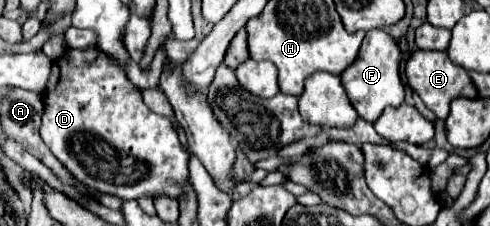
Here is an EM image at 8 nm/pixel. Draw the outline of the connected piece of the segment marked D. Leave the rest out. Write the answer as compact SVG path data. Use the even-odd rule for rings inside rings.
M87 46L87 48L67 48L65 54L53 62L51 74L49 74L45 92L43 92L43 116L41 116L39 134L41 134L43 142L47 144L47 148L55 154L55 158L59 158L59 162L61 162L81 184L85 184L85 186L89 186L91 190L97 190L97 192L101 192L101 194L117 196L117 198L121 198L123 202L127 202L127 200L139 200L139 198L143 198L143 196L149 196L149 198L167 196L167 198L179 200L179 194L183 194L183 190L185 190L187 184L189 184L189 158L191 158L191 154L189 154L187 150L183 150L183 144L179 142L179 136L177 136L173 124L171 124L167 118L163 118L163 116L159 116L159 114L155 114L155 112L151 112L151 110L145 106L143 98L141 98L141 88L135 86L135 84L127 78L125 70L123 70L113 58L109 58L107 54L103 54L103 52L97 50L97 48L91 48L91 46Z

